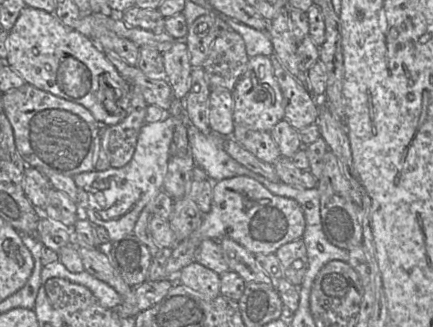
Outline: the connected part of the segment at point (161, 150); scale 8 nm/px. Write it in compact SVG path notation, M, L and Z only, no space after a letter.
M167 116L163 121L146 123L140 130L131 161L121 168L92 170L72 176L79 193L77 206L94 226L102 226L111 241L133 234L143 211L161 192L171 156L176 120Z

